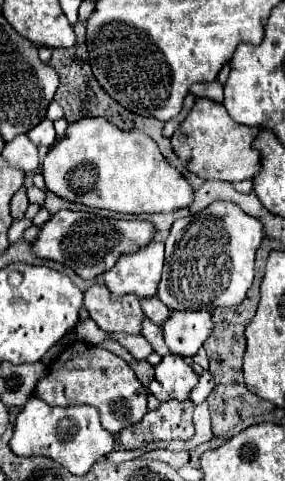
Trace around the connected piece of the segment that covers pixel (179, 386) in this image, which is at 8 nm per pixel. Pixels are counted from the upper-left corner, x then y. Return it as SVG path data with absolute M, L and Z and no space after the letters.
M165 355L163 359L161 359L161 363L159 365L155 365L155 379L163 385L163 389L169 393L169 397L171 399L189 399L189 391L197 385L197 375L195 375L195 371L183 361L183 357L179 357L179 355Z

